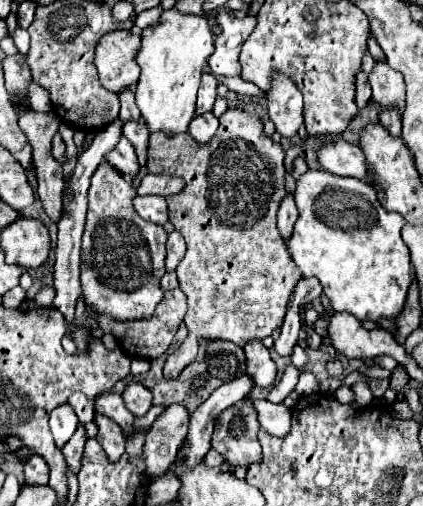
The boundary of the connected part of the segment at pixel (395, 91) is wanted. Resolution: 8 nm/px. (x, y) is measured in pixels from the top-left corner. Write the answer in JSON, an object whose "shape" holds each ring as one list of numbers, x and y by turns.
{"shape":[[375,62,375,70,369,76,369,84,373,88,373,102,381,108,395,108,399,112,405,110,405,84,403,76,389,68,385,62]]}

